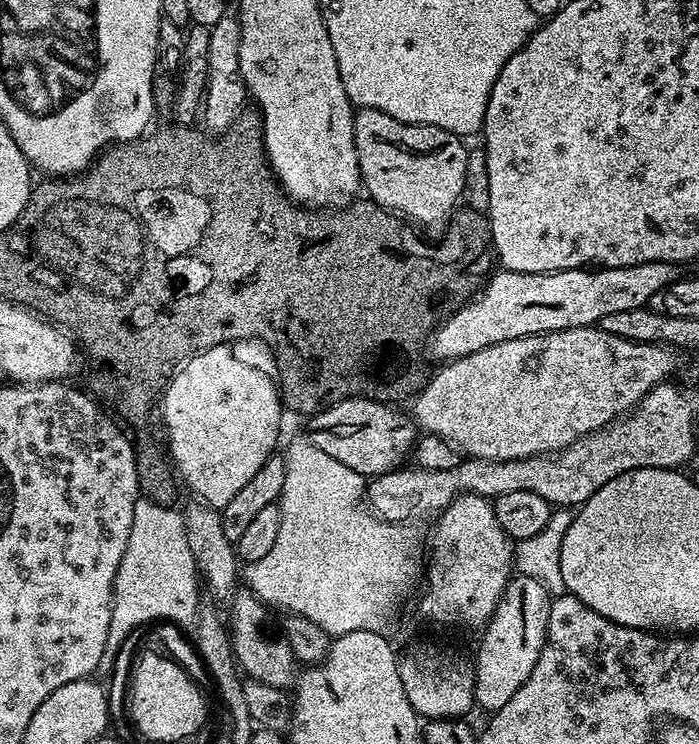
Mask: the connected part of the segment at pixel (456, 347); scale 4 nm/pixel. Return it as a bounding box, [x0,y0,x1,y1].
[426,262,681,362]

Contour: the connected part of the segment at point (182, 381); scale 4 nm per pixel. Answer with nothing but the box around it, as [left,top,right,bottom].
[162,346,282,510]

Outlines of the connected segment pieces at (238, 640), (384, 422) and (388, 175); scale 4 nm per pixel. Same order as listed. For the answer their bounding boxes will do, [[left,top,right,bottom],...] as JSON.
[[230,586,298,689],[306,396,418,478],[354,108,465,238]]

